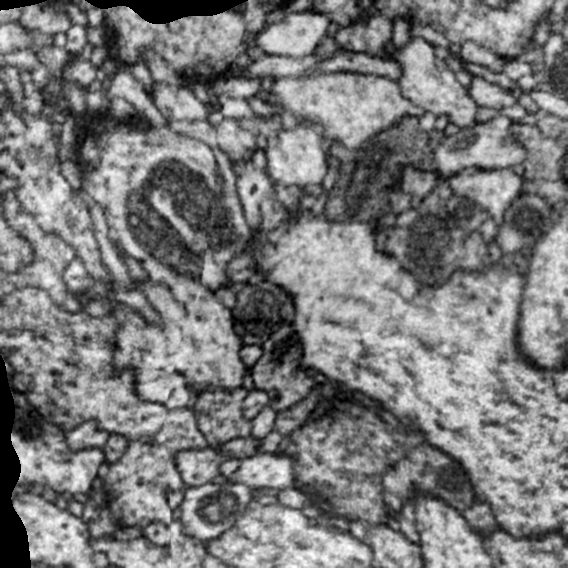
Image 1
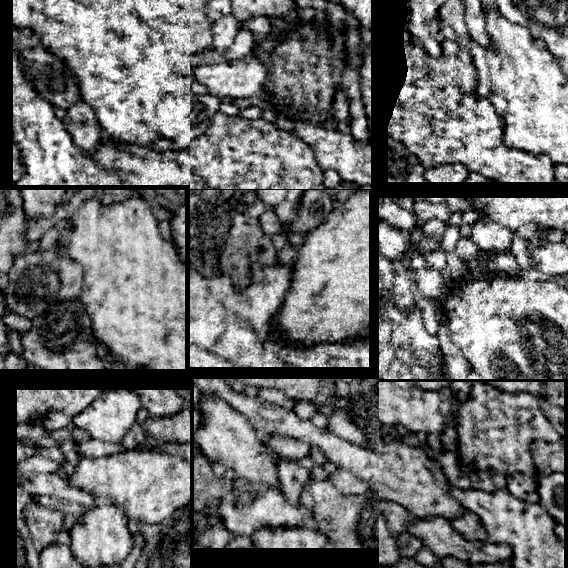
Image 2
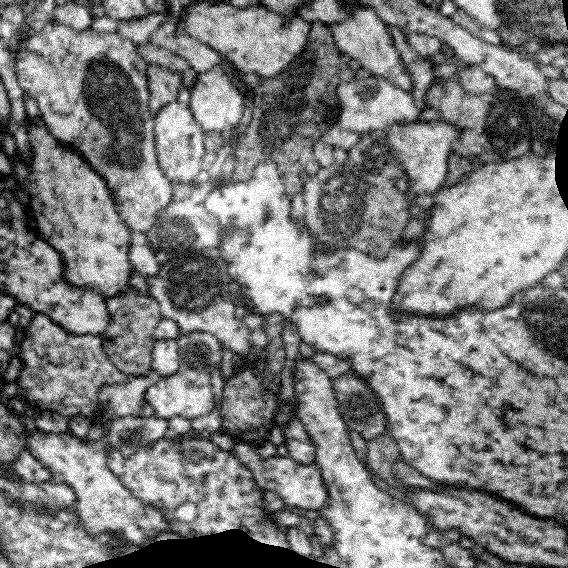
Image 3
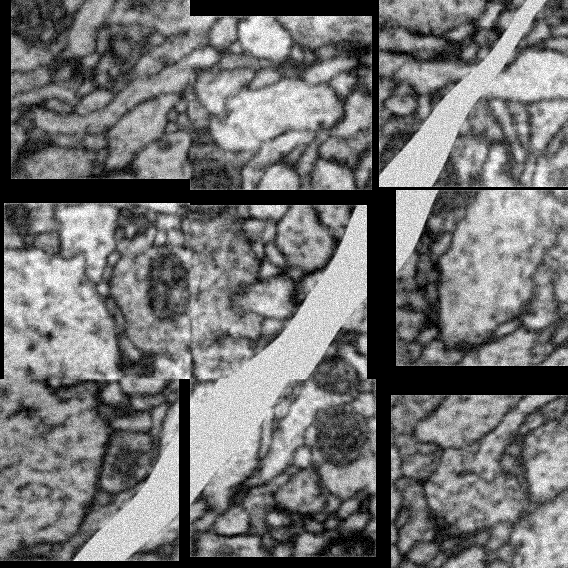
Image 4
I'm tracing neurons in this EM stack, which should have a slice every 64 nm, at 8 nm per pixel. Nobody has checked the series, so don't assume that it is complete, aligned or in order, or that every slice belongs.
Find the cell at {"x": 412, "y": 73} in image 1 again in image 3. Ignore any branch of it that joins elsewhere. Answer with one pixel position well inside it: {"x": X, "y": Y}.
{"x": 364, "y": 37}

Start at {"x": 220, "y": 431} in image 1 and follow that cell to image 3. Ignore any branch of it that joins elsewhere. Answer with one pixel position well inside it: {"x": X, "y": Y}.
{"x": 128, "y": 341}

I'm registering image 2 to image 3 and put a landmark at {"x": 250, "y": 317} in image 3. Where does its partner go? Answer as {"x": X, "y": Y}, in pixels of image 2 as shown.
{"x": 120, "y": 362}

